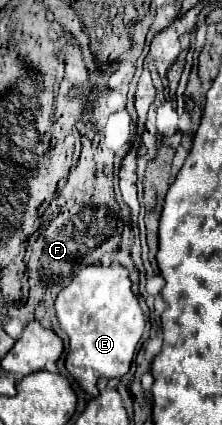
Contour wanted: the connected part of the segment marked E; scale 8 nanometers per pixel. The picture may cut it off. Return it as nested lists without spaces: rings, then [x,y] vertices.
[[[93,264],[85,266],[55,300],[59,324],[69,336],[69,354],[65,366],[79,386],[93,396],[97,394],[97,380],[101,376],[119,378],[129,372],[137,342],[143,336],[145,316],[131,286],[133,282],[129,272],[121,264]]]

